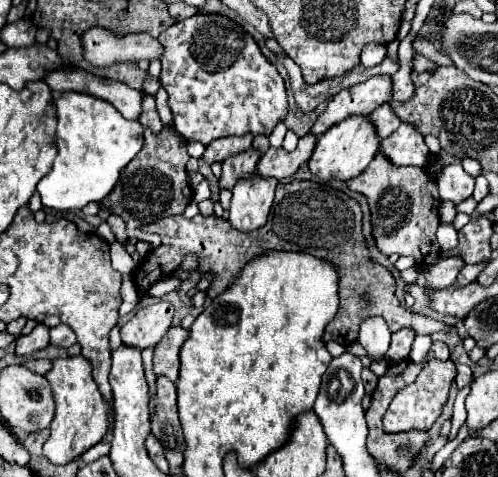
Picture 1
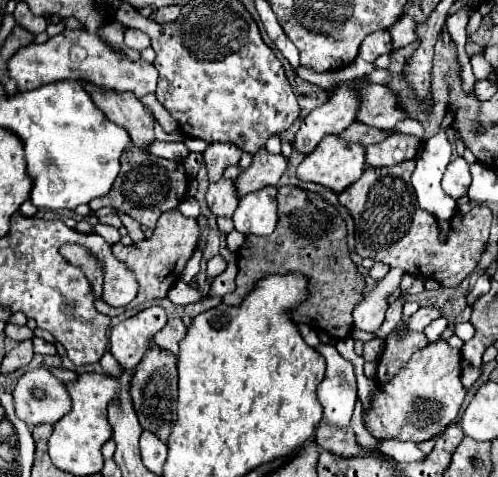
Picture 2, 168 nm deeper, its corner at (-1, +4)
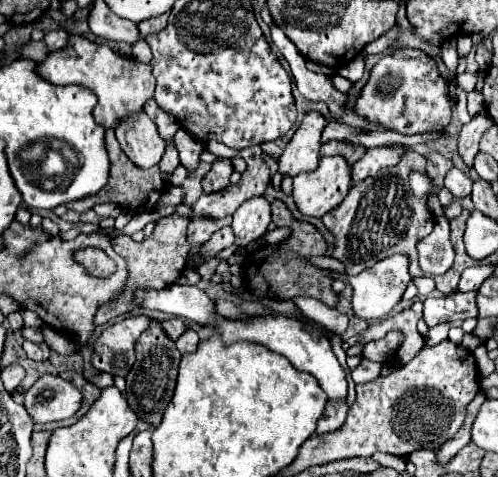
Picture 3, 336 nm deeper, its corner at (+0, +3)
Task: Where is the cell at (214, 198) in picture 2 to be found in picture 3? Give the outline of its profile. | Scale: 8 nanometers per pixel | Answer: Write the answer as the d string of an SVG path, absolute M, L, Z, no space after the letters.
M195 217L195 219L191 219L189 229L187 229L189 243L191 243L191 245L205 243L205 241L209 241L209 237L211 237L215 231L219 231L219 229L225 227L225 225L231 225L231 217L223 217L223 219Z

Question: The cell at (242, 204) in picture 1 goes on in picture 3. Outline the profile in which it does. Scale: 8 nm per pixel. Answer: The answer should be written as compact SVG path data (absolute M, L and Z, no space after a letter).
M261 195L245 201L235 213L233 213L233 233L237 245L249 245L251 241L259 239L271 223L271 203Z

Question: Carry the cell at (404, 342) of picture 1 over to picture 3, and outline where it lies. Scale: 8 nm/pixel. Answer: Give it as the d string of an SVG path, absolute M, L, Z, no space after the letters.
M455 291L453 295L445 295L439 299L425 299L425 311L423 311L423 319L429 327L435 327L439 323L449 323L449 321L465 321L469 317L477 317L479 309L477 309L477 291Z

